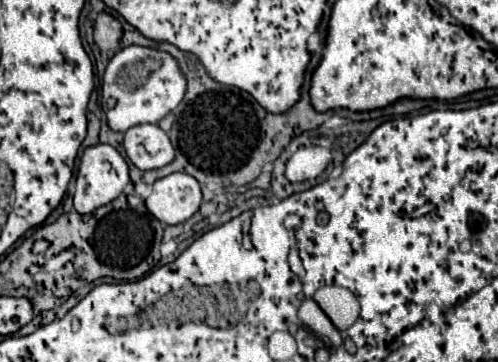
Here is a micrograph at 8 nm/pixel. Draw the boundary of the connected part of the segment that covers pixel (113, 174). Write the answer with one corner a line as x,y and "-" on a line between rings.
94,144
88,146
80,158
80,166
78,166
78,176
76,176
76,192
74,192
74,208
80,214
90,214
96,208
110,204
112,200
116,200
116,196
122,194
124,186
130,182
128,176
128,164
126,160
120,156
120,152
116,148
112,148
110,144

